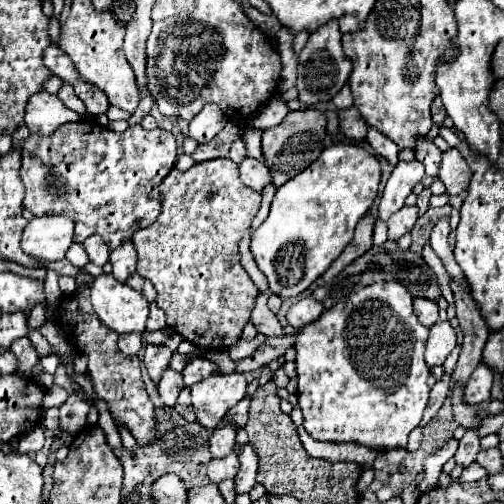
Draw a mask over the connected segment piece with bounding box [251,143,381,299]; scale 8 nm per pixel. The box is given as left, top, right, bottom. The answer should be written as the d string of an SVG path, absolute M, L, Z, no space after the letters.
M333 143L307 171L277 189L269 217L251 239L251 253L265 273L271 293L283 299L295 297L329 269L353 239L357 221L373 205L379 181L381 165L375 155L353 143Z

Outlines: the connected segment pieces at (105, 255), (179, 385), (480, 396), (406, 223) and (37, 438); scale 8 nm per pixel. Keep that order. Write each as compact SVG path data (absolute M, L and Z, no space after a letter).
M91 235L83 241L83 247L91 259L91 263L103 267L109 261L109 247L103 239L99 239L99 235Z
M167 369L157 385L159 389L159 397L165 405L173 407L177 403L177 397L179 397L179 391L183 389L183 375L173 371L173 369Z
M479 363L477 369L473 371L471 379L467 381L465 387L465 401L471 405L483 403L491 399L491 385L493 385L493 373L485 363Z
M417 205L413 207L401 207L389 221L387 221L387 227L389 227L389 239L391 241L397 241L399 237L411 233L411 229L415 227L415 221L417 221Z
M35 427L35 429L31 429L31 431L27 431L27 433L23 433L23 435L19 437L19 447L17 447L15 453L25 455L25 453L39 451L39 449L43 447L43 443L45 443L43 429L41 429L41 427Z

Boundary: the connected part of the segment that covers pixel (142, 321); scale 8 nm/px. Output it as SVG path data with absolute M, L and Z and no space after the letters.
M101 275L101 277L95 279L95 283L91 285L91 303L93 303L95 315L111 331L115 331L119 335L123 335L123 333L143 333L145 331L147 317L149 317L147 299L139 291L131 289L129 285L119 283L113 275Z

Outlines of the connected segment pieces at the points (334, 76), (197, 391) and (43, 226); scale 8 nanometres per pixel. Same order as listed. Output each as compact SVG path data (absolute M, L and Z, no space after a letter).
M337 21L325 23L325 27L317 27L311 35L307 45L299 53L299 69L297 69L297 91L299 101L305 105L315 105L323 101L331 101L333 95L347 83L351 73L351 59L345 57L341 49L341 31Z
M243 373L213 375L195 383L191 387L191 403L197 421L207 429L215 429L219 419L245 397L245 389L247 381Z
M35 217L27 223L21 237L21 249L31 255L45 261L61 261L65 259L67 249L73 245L73 223L67 217Z

